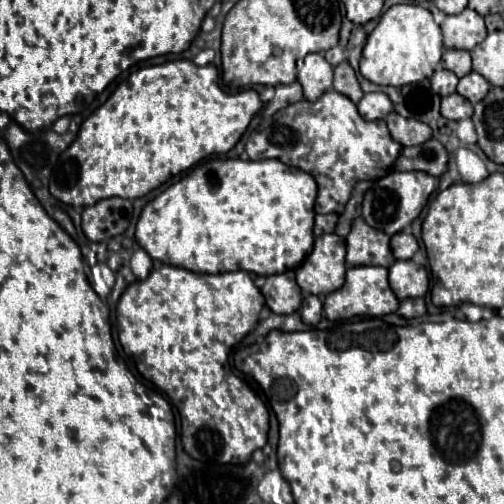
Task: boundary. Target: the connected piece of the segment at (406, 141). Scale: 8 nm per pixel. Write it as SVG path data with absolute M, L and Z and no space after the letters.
M391 112L385 118L385 122L393 140L397 140L403 146L417 146L431 138L427 124L421 124L419 120L413 120L413 118L403 118L397 112Z

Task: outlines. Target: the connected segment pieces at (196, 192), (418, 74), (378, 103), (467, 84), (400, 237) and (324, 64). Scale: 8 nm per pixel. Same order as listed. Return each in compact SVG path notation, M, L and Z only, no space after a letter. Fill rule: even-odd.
M207 160L143 208L135 228L135 240L155 262L189 268L191 272L245 270L257 276L281 274L295 270L313 248L315 196L315 180L307 172L279 160Z
M395 4L381 16L375 30L367 36L361 56L361 74L381 86L415 84L431 78L441 62L441 50L441 30L429 10L419 4Z
M371 92L371 94L365 94L361 98L361 102L357 104L357 108L359 108L359 114L365 120L383 120L393 110L393 104L387 98L387 94L383 94L383 92Z
M469 72L467 76L463 76L457 84L457 94L461 94L463 98L467 98L471 104L477 104L479 100L485 98L485 94L489 92L489 82L477 74L477 72Z
M397 232L395 236L391 236L391 250L397 260L411 260L417 248L419 244L411 232Z
M307 54L305 64L297 74L303 86L303 98L313 102L333 84L333 66L323 58L323 54Z

